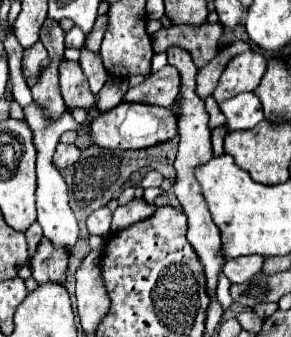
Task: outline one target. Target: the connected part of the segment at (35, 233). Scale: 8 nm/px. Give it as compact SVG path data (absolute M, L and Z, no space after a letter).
M33 223L33 225L25 231L25 237L27 237L29 251L31 251L31 255L33 255L33 253L35 253L37 243L39 243L39 241L41 241L41 237L43 237L43 233L41 233L41 225L39 225L39 223Z

